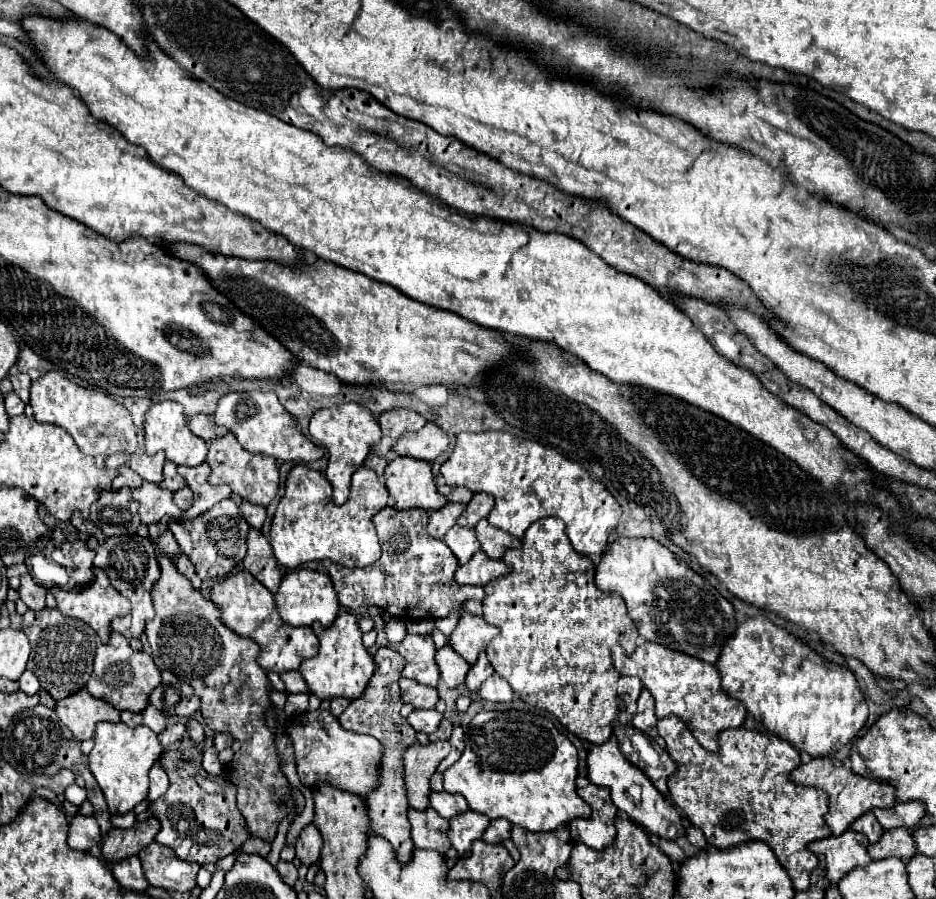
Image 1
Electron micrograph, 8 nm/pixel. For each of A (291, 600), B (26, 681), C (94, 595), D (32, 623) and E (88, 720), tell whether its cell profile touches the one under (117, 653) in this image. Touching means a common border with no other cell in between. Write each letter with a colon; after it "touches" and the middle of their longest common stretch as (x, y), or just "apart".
A: apart
B: apart
C: touches (108, 639)
D: touches (93, 664)
E: touches (102, 700)

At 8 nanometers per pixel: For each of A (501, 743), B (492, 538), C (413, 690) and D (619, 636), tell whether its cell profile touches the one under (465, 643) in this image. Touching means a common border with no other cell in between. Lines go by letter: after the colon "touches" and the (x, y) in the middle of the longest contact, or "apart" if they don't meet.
A: apart
B: apart
C: apart
D: touches (490, 624)

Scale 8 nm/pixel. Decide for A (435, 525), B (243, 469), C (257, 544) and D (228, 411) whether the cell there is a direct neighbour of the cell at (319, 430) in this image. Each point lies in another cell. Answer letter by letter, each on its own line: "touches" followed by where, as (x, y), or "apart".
A: apart
B: apart
C: apart
D: touches (315, 441)

